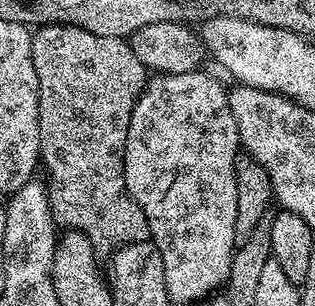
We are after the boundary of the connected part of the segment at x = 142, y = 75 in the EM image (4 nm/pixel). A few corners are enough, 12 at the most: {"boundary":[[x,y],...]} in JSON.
{"boundary":[[38,35],[55,220],[98,253],[147,242],[124,145],[146,67],[125,38]]}

